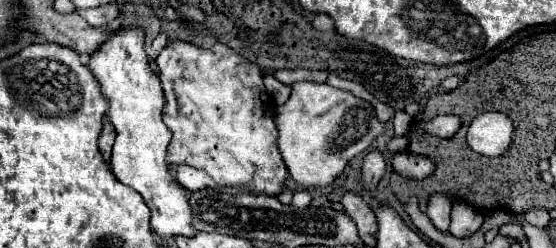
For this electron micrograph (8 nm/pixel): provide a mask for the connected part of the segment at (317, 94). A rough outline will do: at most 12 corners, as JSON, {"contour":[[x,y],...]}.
{"contour":[[292,83],[278,151],[308,191],[382,135],[364,99]]}

